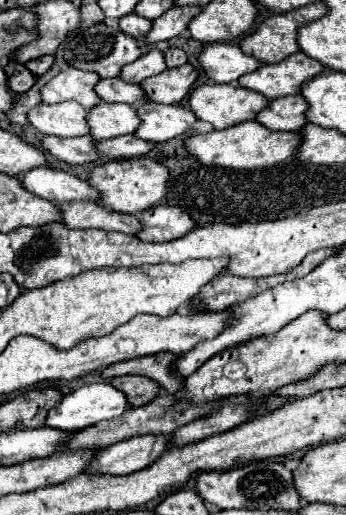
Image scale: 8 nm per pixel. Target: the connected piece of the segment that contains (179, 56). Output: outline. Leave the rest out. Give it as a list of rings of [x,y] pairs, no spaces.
[[[170,47],[166,53],[166,65],[172,69],[172,67],[180,67],[182,63],[186,63],[186,53],[178,47]]]

